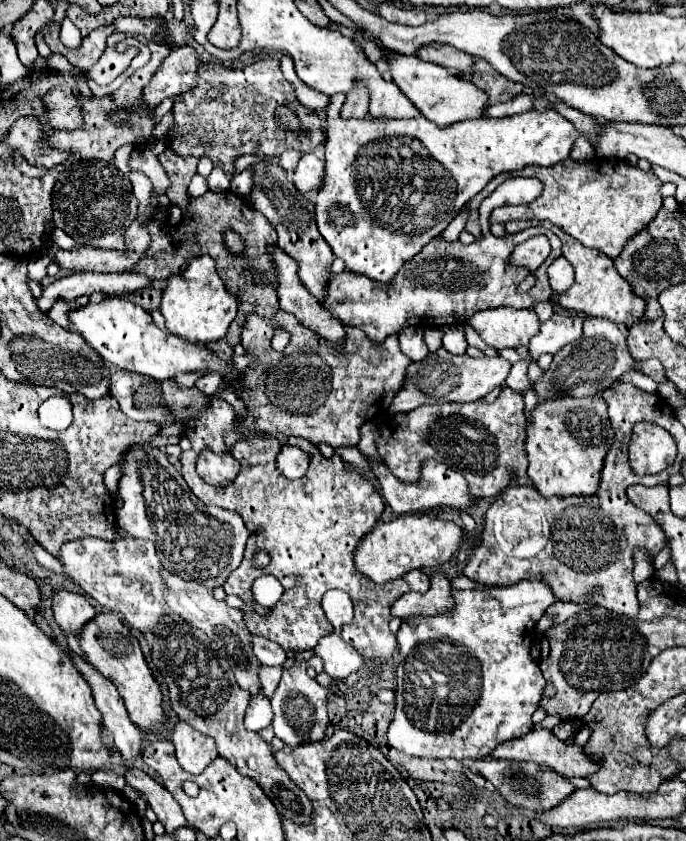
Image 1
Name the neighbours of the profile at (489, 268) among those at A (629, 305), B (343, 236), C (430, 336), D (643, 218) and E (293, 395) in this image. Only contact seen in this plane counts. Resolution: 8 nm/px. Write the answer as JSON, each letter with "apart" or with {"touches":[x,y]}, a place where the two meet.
{"A":{"touches":[542,227]},"B":{"touches":[399,268]},"C":{"touches":[434,326]},"D":{"touches":[521,204]},"E":{"touches":[367,335]}}

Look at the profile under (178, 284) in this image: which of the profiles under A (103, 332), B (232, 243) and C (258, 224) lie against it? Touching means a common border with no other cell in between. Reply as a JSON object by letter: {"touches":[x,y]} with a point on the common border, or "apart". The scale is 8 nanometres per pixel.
{"A":{"touches":[185,339]},"B":"apart","C":{"touches":[223,283]}}

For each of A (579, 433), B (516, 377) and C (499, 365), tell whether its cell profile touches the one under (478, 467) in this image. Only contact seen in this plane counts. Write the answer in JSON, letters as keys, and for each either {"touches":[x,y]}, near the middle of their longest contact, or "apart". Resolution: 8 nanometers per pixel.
{"A":{"touches":[524,443]},"B":{"touches":[513,389]},"C":{"touches":[422,405]}}

